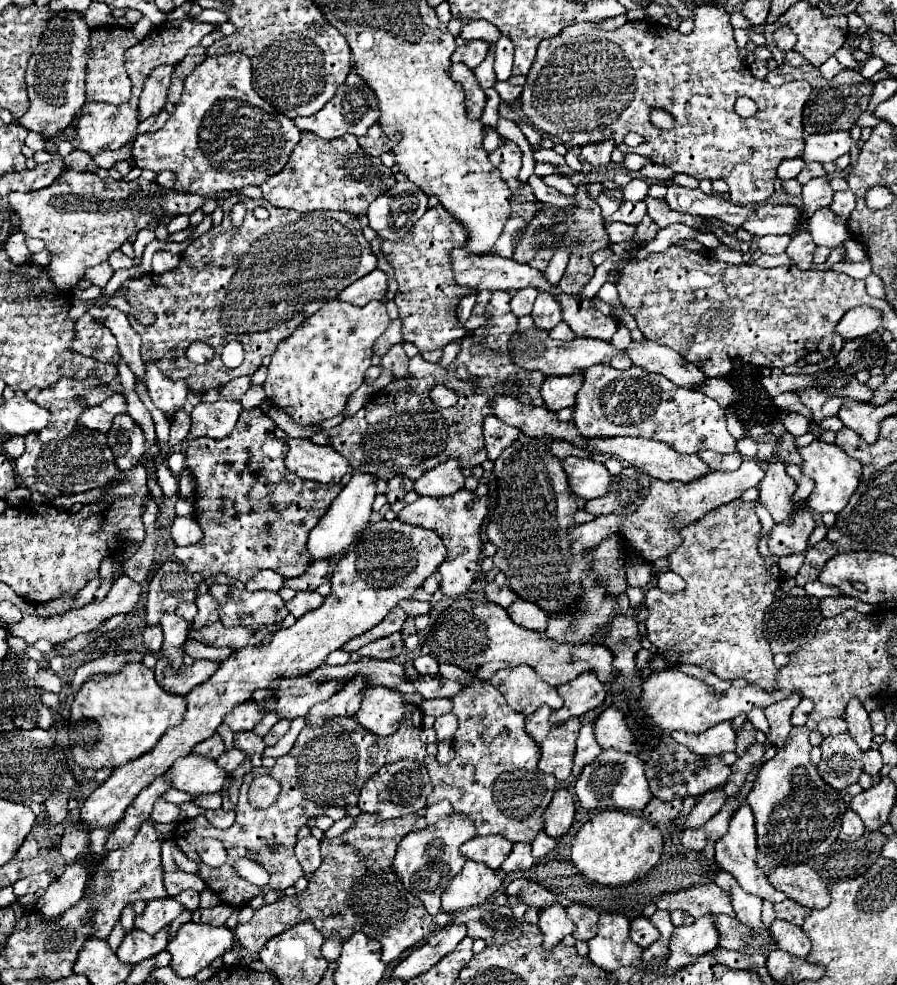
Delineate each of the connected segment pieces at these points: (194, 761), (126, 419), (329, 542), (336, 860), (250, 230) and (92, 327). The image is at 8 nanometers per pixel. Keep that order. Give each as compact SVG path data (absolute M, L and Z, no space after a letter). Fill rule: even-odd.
M199 754L183 756L171 766L171 782L177 790L189 792L191 796L221 792L227 780L227 772L217 766L215 760Z
M117 414L107 432L107 444L113 450L119 470L131 470L143 454L145 436L129 414Z
M353 470L353 476L351 476L349 484L343 486L339 496L331 502L327 514L319 520L319 524L309 534L307 552L311 556L311 564L317 562L317 560L337 556L337 554L345 554L349 550L349 546L355 542L357 534L369 522L373 500L375 500L375 478L371 478L371 474L363 474L363 472Z
M365 812L359 814L345 834L321 840L323 862L313 872L307 890L283 896L273 904L265 904L255 910L255 916L247 924L237 924L235 936L239 946L257 954L269 938L291 928L295 922L307 920L313 922L325 936L329 936L329 932L339 932L347 938L351 932L365 932L369 938L379 940L383 946L383 960L387 964L397 960L407 948L439 930L435 918L427 914L419 898L403 888L403 882L393 872L397 844L409 832L425 826L425 818L415 814L391 820L377 820L375 814Z
M247 196L227 198L223 202L223 222L195 238L185 248L175 270L167 274L151 272L123 284L129 288L125 298L133 310L149 308L157 314L155 322L149 326L143 326L133 314L129 316L131 326L143 340L143 360L157 362L173 380L187 380L189 390L195 394L221 388L237 376L251 376L261 366L263 358L271 356L277 344L289 338L319 306L327 300L335 300L341 290L377 268L377 258L353 214L331 210L299 214L267 204L269 218L263 222L253 216L259 204L265 206ZM229 200L233 200L233 204L241 200L247 208L245 224L239 230L229 226L229 210L233 206ZM275 276L309 276L309 280L299 278L277 284ZM231 340L239 340L245 350L245 360L239 368L219 364L219 354ZM193 342L207 342L215 350L213 360L207 364L189 362L185 350Z
M85 312L77 322L75 322L75 342L73 348L81 356L91 356L99 362L111 362L117 364L119 352L117 352L117 342L115 336L111 334L109 328L93 320L89 312Z

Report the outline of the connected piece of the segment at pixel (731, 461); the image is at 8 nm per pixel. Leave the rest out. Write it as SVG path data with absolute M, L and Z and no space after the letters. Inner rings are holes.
M703 450L699 454L699 458L703 462L707 462L713 470L737 470L743 464L743 456L737 450L731 454L719 454L719 452L711 452L711 450Z

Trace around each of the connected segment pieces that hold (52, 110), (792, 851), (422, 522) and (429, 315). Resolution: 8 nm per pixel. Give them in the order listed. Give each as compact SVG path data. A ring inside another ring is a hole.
M61 10L47 22L47 28L29 60L25 74L31 108L19 120L27 130L47 134L49 138L55 132L67 128L75 112L85 104L85 66L87 56L91 54L89 36L91 30L81 12Z
M793 726L789 736L785 738L785 744L777 750L775 758L763 764L753 784L753 790L747 794L747 804L755 814L759 866L763 866L763 870L773 870L777 864L801 864L813 856L825 854L829 846L837 840L841 818L847 810L847 804L843 800L841 790L835 790L827 782L823 782L817 768L809 762L809 752L811 752L809 730L805 726Z
M459 490L447 498L431 498L431 496L421 496L417 502L407 504L401 514L399 520L407 522L407 524L415 524L421 528L429 528L441 534L441 538L445 540L447 555L445 560L439 566L439 572L443 574L441 580L441 592L445 596L459 596L465 594L475 578L477 572L477 564L479 564L479 556L481 556L481 526L483 518L487 514L487 506L489 506L489 496L477 498L475 502L473 492L469 490Z
M437 204L435 208L429 208L399 242L381 244L381 252L395 268L395 278L399 284L395 304L403 322L403 340L413 342L421 354L443 348L451 340L463 338L467 334L467 330L457 322L455 304L473 290L455 286L449 260L449 250L461 248L463 238L467 238L467 234L463 234L463 226L459 226L459 222L455 222L455 218L451 218L451 214L447 214L443 206Z

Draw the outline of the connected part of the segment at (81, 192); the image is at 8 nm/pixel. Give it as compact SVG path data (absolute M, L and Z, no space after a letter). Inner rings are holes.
M65 170L51 186L35 192L11 192L9 204L21 216L21 230L31 238L41 238L47 244L47 250L53 254L49 262L49 274L59 288L69 290L81 278L89 266L107 262L109 254L119 250L121 244L129 240L131 234L139 230L155 230L161 224L161 218L179 214L191 214L205 198L195 194L163 188L157 182L147 182L137 178L133 182L99 178L93 172Z

